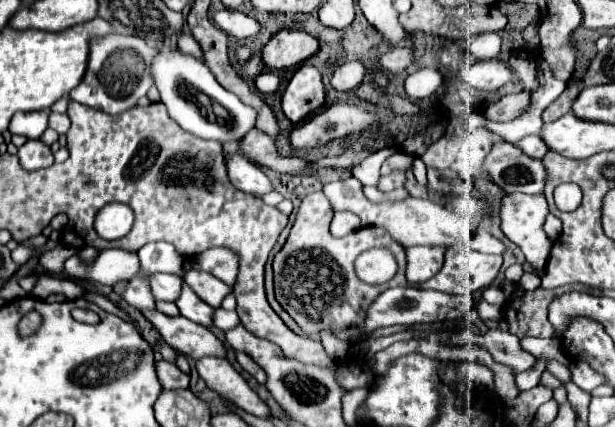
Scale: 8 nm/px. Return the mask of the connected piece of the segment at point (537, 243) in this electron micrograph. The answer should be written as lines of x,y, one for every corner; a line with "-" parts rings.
507,194
503,198
503,206
501,206
503,232
507,234
507,238
511,242
515,242
521,248
527,262
537,266
537,270
545,269
552,246
551,240
543,232
543,222
547,216
545,210
547,210
547,202
545,202
543,194

